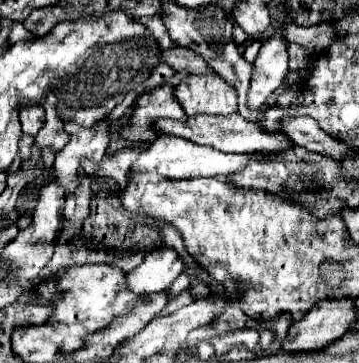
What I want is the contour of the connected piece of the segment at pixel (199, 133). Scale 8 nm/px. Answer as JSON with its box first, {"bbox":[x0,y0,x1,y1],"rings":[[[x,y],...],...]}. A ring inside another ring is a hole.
{"bbox":[153,113,293,153],"rings":[[[231,113],[227,117],[217,115],[193,115],[185,119],[155,119],[153,131],[159,135],[177,135],[187,141],[193,141],[197,145],[207,145],[221,149],[223,153],[255,153],[255,151],[285,151],[293,147],[293,141],[285,135],[271,135],[261,129],[253,121],[243,119],[239,113]]]}

